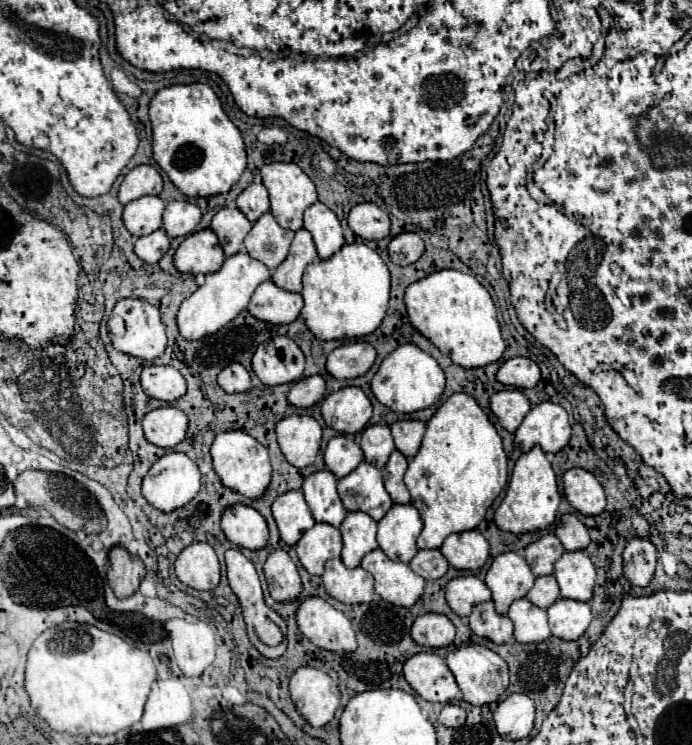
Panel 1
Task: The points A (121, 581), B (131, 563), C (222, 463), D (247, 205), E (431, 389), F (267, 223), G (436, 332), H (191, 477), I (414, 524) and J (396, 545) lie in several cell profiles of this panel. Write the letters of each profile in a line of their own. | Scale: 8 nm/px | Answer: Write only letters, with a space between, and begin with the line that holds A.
A B
C
D
E
F
G
H
I J

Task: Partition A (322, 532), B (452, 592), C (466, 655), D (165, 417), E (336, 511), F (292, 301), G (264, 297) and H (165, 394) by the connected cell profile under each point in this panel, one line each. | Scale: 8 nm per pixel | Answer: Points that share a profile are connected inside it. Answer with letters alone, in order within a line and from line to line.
A
B
C
D
E
F G
H

